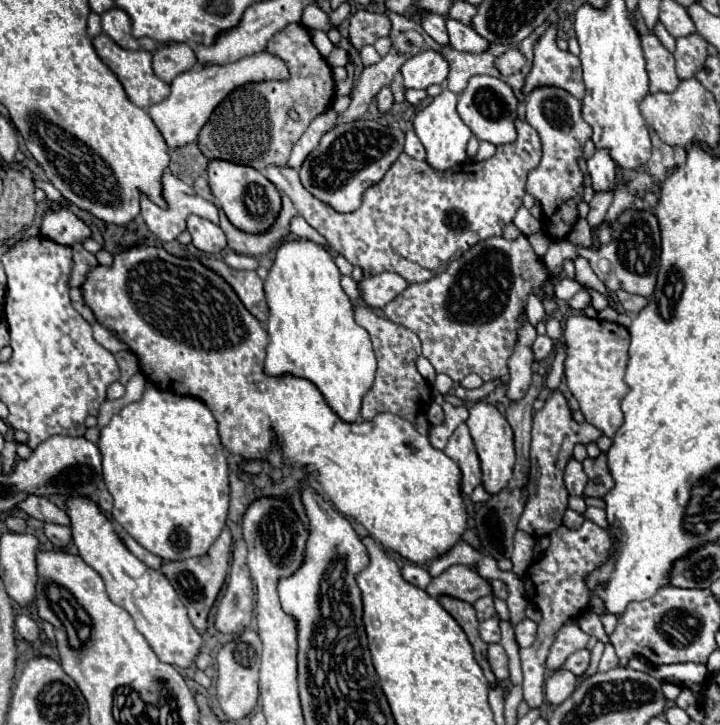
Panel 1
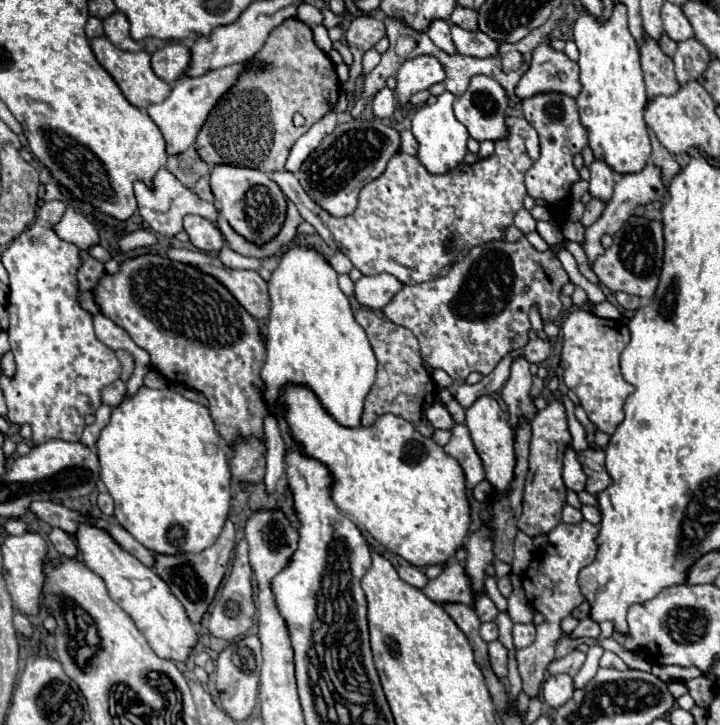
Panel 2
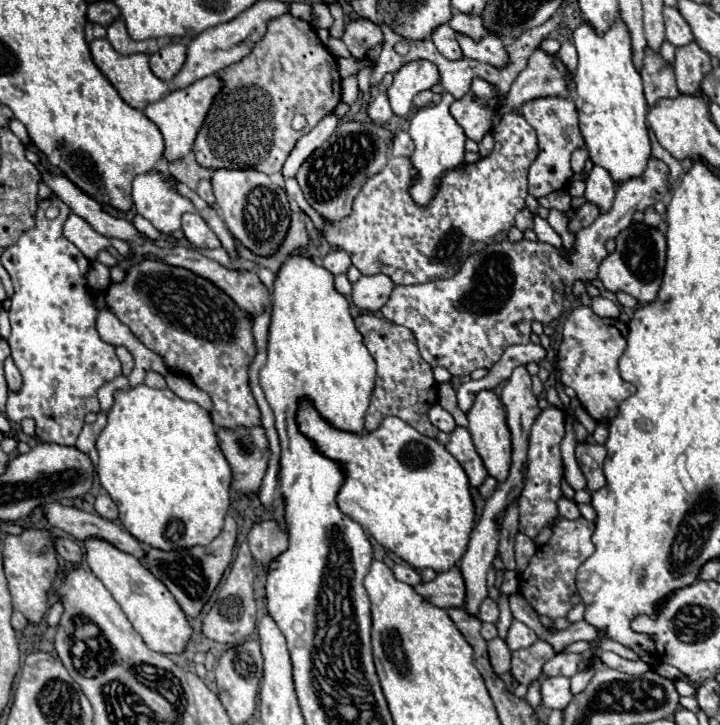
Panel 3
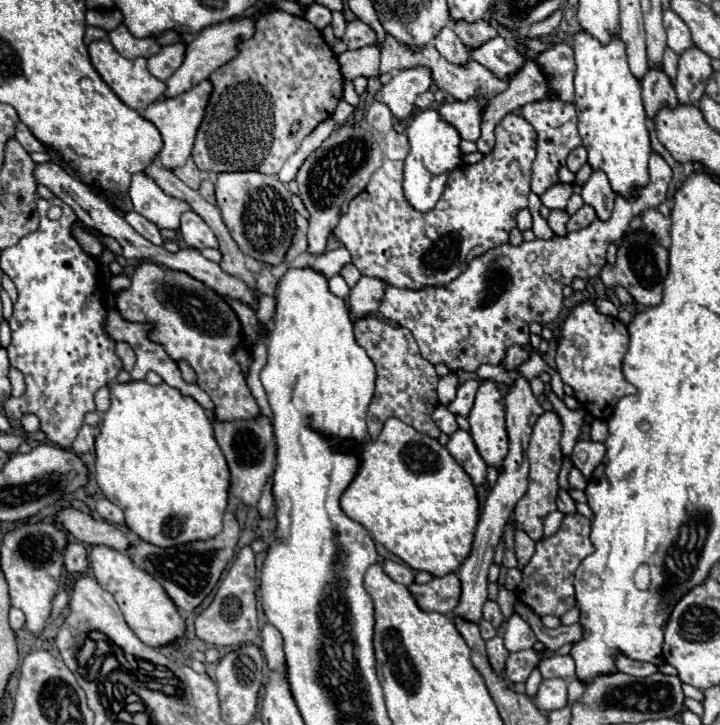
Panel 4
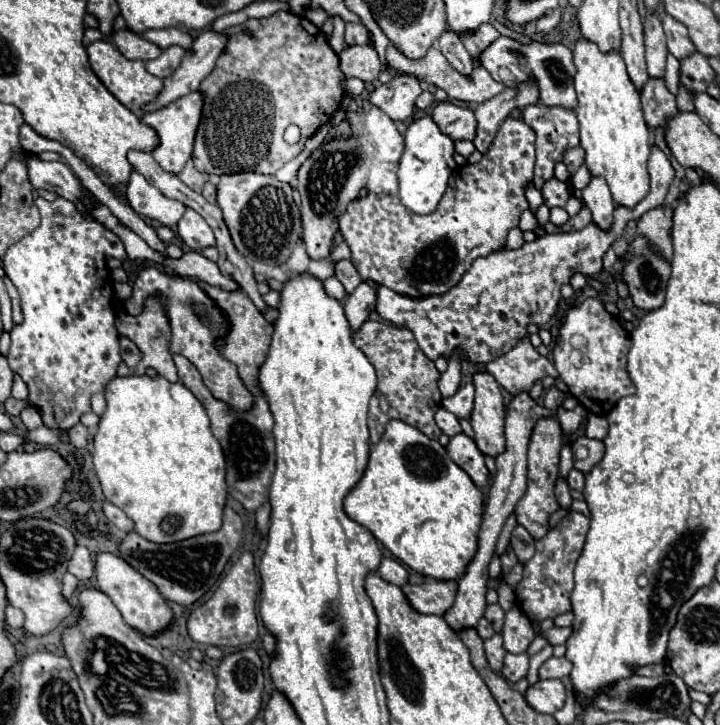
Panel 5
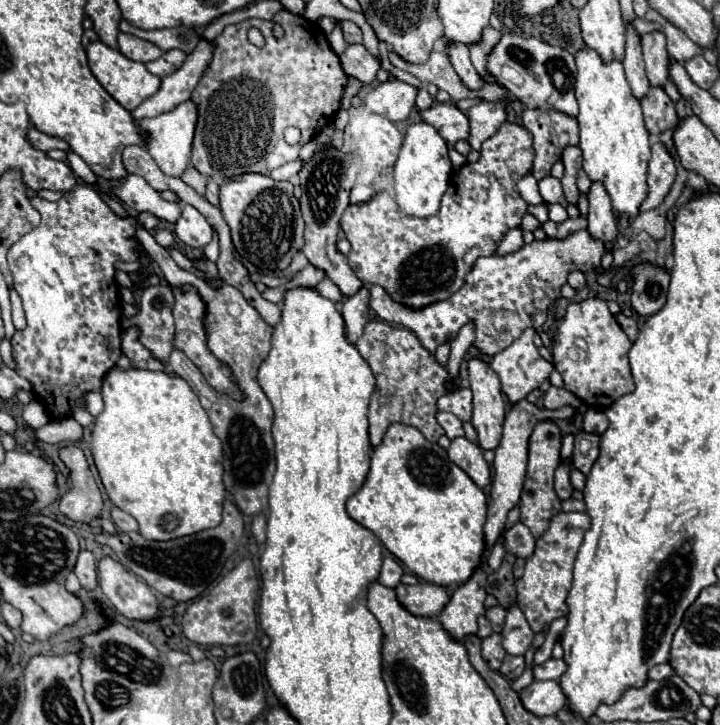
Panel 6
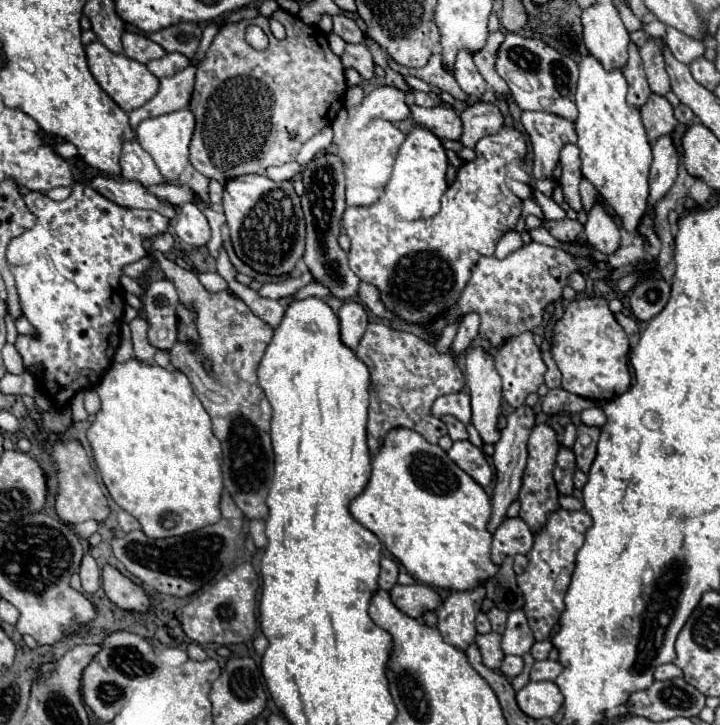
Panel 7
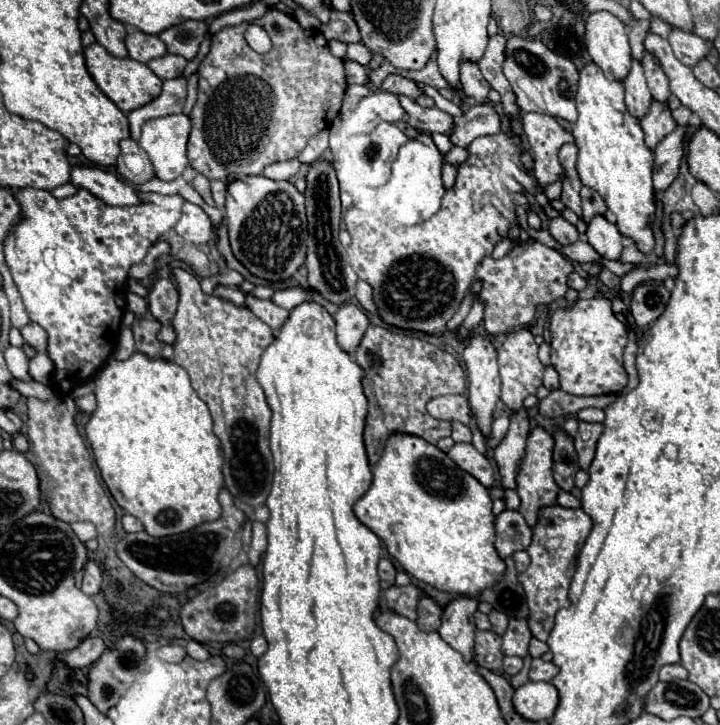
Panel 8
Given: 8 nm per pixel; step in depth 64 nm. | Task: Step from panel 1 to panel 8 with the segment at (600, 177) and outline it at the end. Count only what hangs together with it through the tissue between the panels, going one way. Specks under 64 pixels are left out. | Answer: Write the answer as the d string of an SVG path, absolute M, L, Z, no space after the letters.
M596 214L588 222L586 236L588 236L588 244L594 250L598 250L598 254L602 254L602 256L620 256L620 252L622 252L622 234L602 214Z

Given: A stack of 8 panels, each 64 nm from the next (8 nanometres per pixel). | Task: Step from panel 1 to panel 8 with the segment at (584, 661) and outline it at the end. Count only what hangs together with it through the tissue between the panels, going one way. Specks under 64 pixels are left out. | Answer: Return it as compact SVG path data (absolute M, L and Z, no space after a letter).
M536 658L532 660L532 670L530 670L530 680L538 682L538 680L544 680L544 682L550 682L554 676L558 674L558 668L554 662L544 662L542 658Z

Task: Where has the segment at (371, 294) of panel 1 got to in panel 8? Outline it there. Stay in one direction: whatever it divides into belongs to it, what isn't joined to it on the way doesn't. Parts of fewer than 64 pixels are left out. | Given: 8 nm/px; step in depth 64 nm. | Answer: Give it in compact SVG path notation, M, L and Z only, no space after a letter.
M342 304L340 310L334 314L334 320L336 320L336 336L340 348L354 354L370 324L364 308L356 304Z

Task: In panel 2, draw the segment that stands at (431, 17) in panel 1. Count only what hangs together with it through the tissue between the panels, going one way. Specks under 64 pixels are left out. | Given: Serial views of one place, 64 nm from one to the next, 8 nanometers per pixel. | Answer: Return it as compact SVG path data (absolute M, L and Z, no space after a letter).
M434 20L434 22L428 26L426 34L428 34L430 40L432 40L438 48L442 48L444 52L448 52L448 54L454 54L454 52L456 52L454 44L452 44L452 38L450 38L450 26L448 26L446 20Z

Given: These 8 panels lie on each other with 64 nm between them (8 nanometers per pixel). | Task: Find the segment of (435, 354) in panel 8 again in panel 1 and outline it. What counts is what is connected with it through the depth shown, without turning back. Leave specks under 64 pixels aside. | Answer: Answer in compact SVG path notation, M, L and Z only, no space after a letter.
M368 306L356 308L356 322L362 328L366 328L366 332L370 334L374 354L378 360L376 380L362 400L362 412L360 412L362 420L372 420L380 412L392 412L392 414L398 414L400 418L408 420L410 424L414 424L420 434L428 434L430 424L428 424L426 412L432 402L430 384L418 374L416 364L414 364L416 356L420 354L420 338L412 330L408 330L400 324L394 324L388 318L376 316Z

